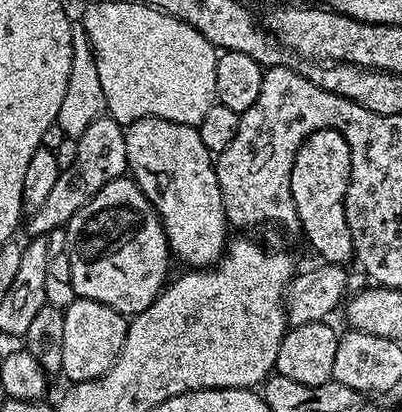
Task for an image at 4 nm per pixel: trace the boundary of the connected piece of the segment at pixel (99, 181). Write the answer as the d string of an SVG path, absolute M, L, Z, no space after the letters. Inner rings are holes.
M108 115L97 117L95 123L90 123L87 131L83 131L83 135L79 135L75 140L77 143L75 163L71 163L71 167L62 169L58 181L55 182L55 188L51 190L51 196L43 202L43 207L39 207L39 211L28 216L27 225L29 221L30 229L28 232L32 236L43 237L56 229L65 229L75 215L75 211L79 211L79 207L87 204L116 177L126 176L129 164L125 129L115 118Z

